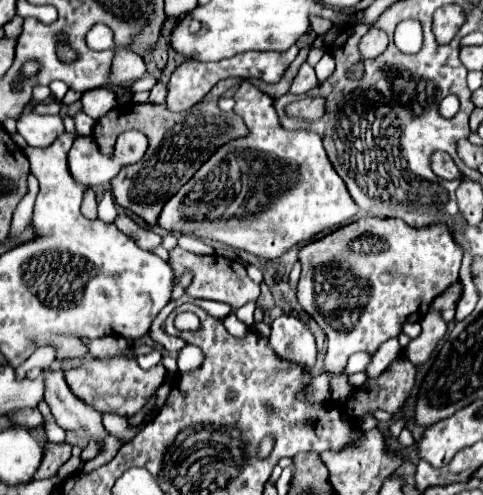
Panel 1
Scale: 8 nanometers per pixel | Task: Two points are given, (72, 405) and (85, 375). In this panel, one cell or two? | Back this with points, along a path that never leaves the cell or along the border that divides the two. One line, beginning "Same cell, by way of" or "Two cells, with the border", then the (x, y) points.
Two cells, with the border (63, 372), (64, 378), (72, 392), (86, 404), (89, 404), (101, 413)

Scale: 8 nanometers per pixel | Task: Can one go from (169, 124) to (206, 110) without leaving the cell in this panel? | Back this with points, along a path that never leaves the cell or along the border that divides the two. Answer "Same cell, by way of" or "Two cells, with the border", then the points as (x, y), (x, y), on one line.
Same cell, by way of (170, 122)

